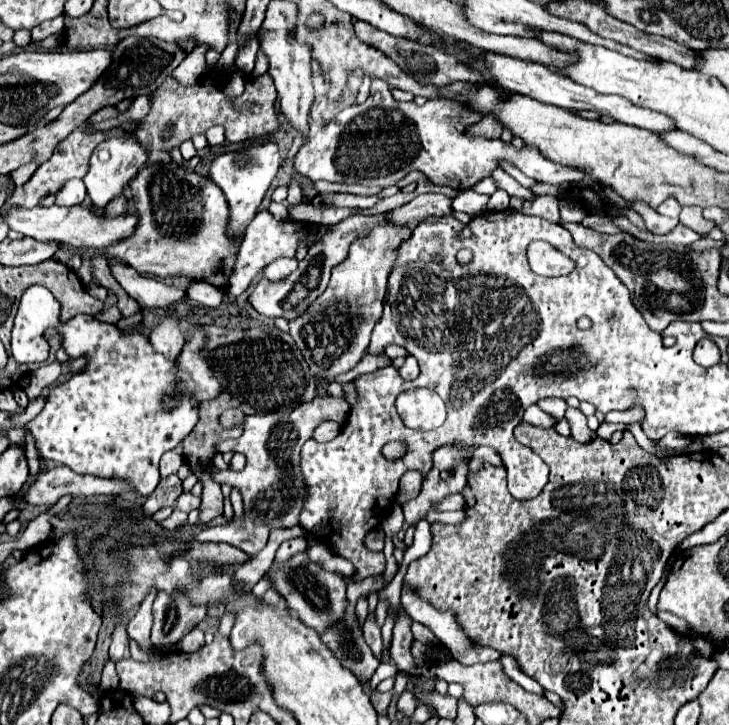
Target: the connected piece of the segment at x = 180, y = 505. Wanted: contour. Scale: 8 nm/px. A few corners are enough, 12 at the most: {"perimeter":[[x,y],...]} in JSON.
{"perimeter":[[182,493],[176,509],[190,513],[198,509],[198,495]]}

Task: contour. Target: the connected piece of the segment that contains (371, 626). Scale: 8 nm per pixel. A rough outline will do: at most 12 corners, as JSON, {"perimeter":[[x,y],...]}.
{"perimeter":[[370,611],[364,623],[364,637],[372,653],[382,657],[382,631],[376,613]]}

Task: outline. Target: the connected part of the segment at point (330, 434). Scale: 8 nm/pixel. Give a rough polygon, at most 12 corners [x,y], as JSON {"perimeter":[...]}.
{"perimeter":[[326,421],[314,431],[316,441],[330,441],[340,433],[340,425]]}

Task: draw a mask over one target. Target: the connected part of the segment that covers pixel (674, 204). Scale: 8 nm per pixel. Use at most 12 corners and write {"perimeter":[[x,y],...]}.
{"perimeter":[[666,199],[658,209],[660,215],[678,217],[680,203]]}

